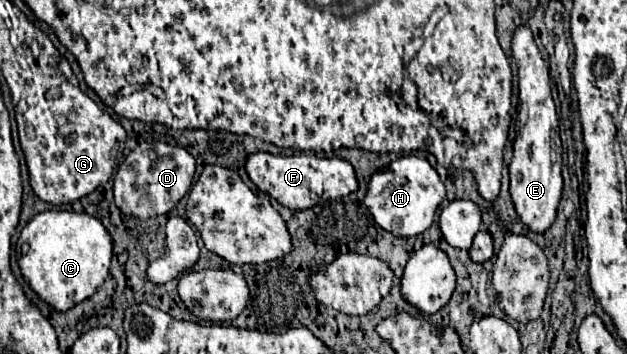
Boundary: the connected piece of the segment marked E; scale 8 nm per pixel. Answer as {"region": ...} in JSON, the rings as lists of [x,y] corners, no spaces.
{"region":[[[522,25],[516,29],[512,39],[512,55],[518,66],[518,88],[520,107],[526,105],[526,121],[516,131],[514,141],[514,157],[510,167],[510,195],[512,205],[520,217],[520,221],[532,231],[544,235],[558,211],[558,203],[562,199],[562,169],[556,165],[552,158],[562,158],[562,143],[559,136],[559,116],[554,107],[552,91],[550,91],[551,80],[548,69],[540,57],[540,51],[534,43],[532,31]]]}

